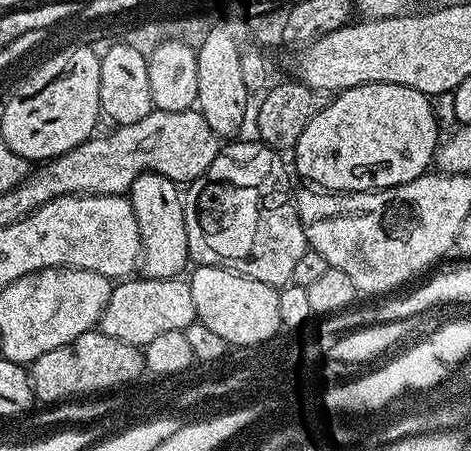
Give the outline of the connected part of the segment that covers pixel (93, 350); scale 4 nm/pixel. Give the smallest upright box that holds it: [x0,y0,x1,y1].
[29,329,145,405]

